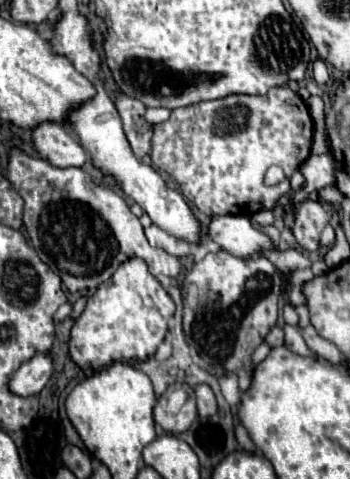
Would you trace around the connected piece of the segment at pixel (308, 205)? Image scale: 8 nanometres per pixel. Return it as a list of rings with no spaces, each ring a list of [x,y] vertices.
[[[304,200],[296,210],[296,222],[294,222],[294,236],[296,242],[308,250],[316,252],[320,248],[320,232],[328,224],[328,214],[324,212],[320,202]]]

